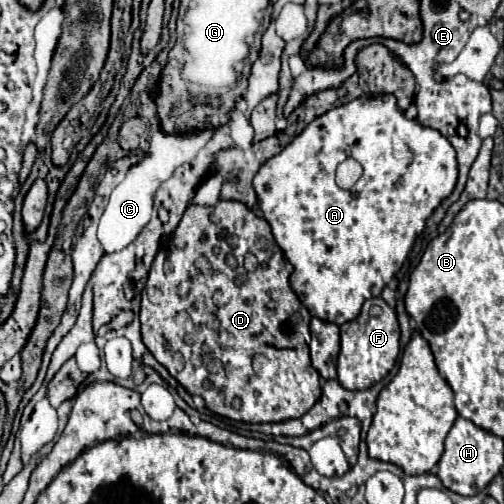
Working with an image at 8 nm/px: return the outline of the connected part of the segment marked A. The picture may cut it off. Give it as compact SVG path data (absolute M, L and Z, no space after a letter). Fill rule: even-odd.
M381 94L381 96L355 98L347 104L341 104L337 108L321 114L319 118L315 118L311 124L305 126L305 130L291 144L287 144L277 156L269 158L259 168L259 172L253 178L253 188L257 192L257 200L259 200L259 208L263 212L263 218L273 228L273 236L277 240L277 246L285 252L287 260L293 264L293 274L289 276L289 284L291 284L293 292L299 296L301 304L309 310L311 316L341 326L341 324L355 320L359 316L359 310L361 310L365 300L369 300L373 296L381 296L381 290L387 286L387 282L393 278L393 274L401 268L407 254L411 252L415 238L423 232L425 220L433 214L433 210L441 204L441 200L453 192L455 182L457 182L457 158L455 158L455 148L451 146L451 142L439 130L427 128L427 126L419 124L417 120L407 120L405 114L397 108L397 100L393 94ZM347 156L355 158L363 166L363 176L357 180L357 184L351 190L343 190L335 184L335 168Z

